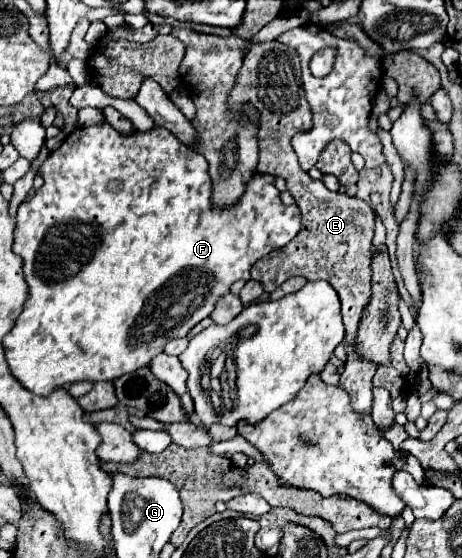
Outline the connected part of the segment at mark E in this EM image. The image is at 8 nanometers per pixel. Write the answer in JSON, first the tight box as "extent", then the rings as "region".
{"extent":[230,40,376,414],"region":[[[278,40],[252,42],[244,58],[244,66],[238,72],[236,86],[230,92],[230,108],[238,110],[240,104],[250,102],[260,112],[260,134],[258,148],[260,160],[256,170],[274,174],[286,180],[288,192],[294,196],[296,206],[302,210],[302,230],[292,238],[286,248],[278,248],[268,254],[268,260],[258,260],[252,266],[252,278],[264,284],[266,292],[276,290],[282,282],[292,276],[304,276],[312,280],[326,280],[342,300],[344,328],[348,340],[348,362],[340,374],[340,386],[350,396],[350,404],[358,414],[372,414],[372,376],[376,366],[360,358],[354,350],[354,338],[358,320],[364,306],[370,300],[370,258],[372,258],[372,236],[374,236],[374,212],[372,208],[344,192],[330,192],[322,180],[312,180],[298,164],[292,150],[292,136],[312,126],[310,106],[302,88],[300,58],[296,52]]]}

